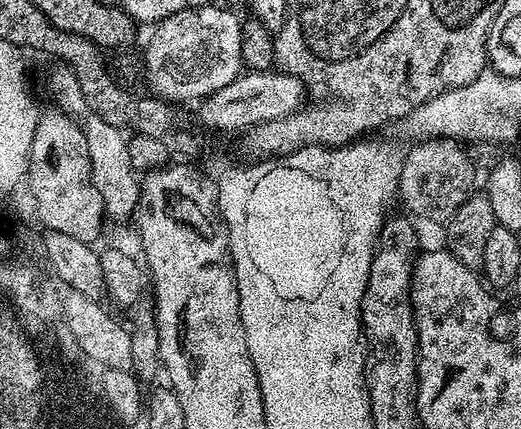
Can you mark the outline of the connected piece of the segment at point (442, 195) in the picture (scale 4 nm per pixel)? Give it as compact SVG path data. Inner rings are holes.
M427 138L416 148L411 148L401 160L398 199L408 208L412 217L420 216L423 220L446 222L472 195L475 184L475 168L467 157L462 143L450 138Z

